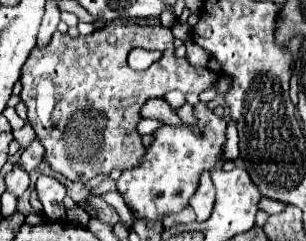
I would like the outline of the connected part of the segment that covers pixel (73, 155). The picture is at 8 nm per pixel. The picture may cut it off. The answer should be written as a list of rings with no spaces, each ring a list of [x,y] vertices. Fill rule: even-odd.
[[[107,24],[107,28],[77,38],[55,32],[47,46],[35,46],[21,70],[21,100],[27,106],[27,122],[45,148],[49,166],[73,182],[87,182],[97,174],[109,174],[113,168],[135,166],[143,154],[135,126],[141,120],[139,110],[145,100],[163,98],[169,90],[201,94],[217,80],[213,70],[193,68],[173,52],[169,28],[123,24]],[[133,48],[159,50],[163,56],[147,70],[137,72],[127,64]]]

